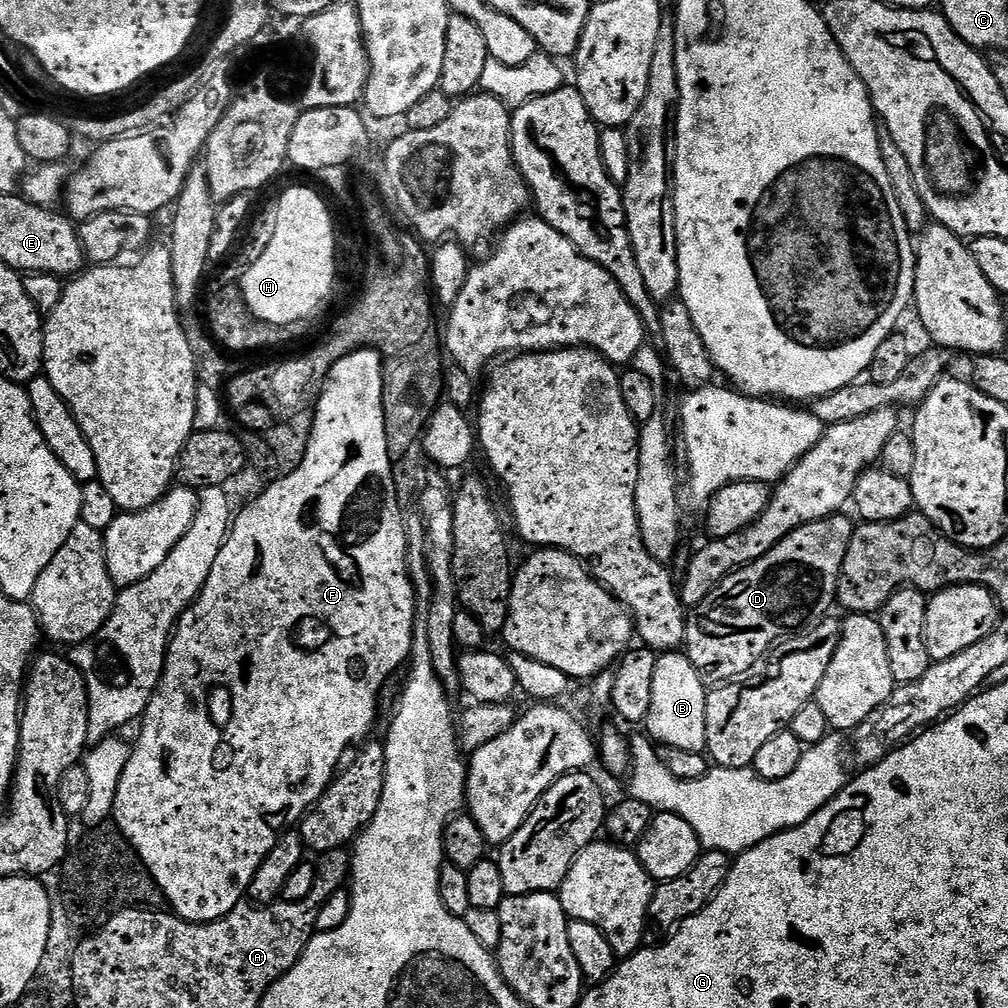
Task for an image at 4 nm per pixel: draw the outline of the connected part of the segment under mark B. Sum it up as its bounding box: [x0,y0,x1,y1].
[646,650,708,752]

